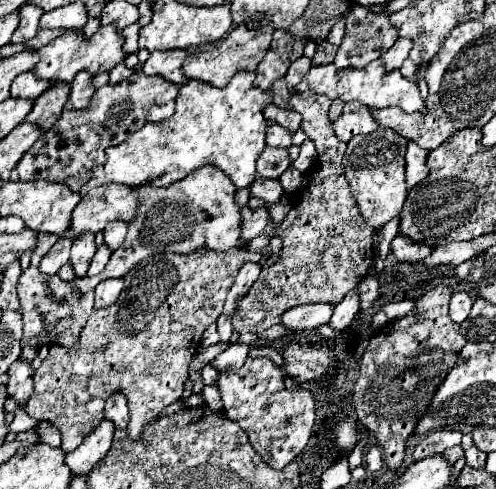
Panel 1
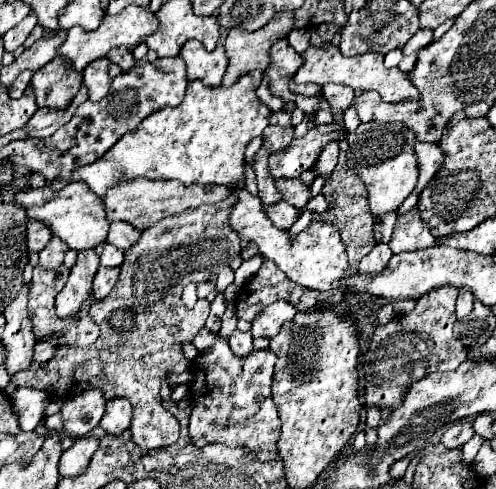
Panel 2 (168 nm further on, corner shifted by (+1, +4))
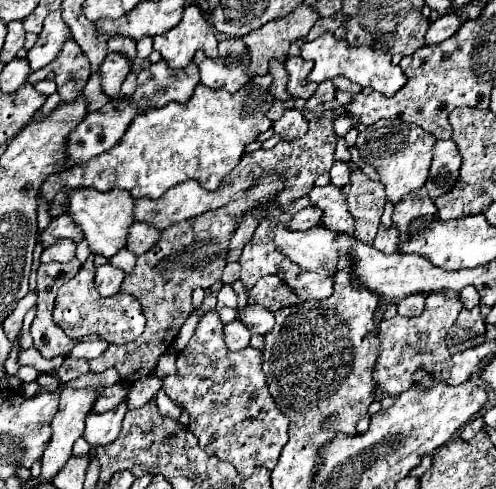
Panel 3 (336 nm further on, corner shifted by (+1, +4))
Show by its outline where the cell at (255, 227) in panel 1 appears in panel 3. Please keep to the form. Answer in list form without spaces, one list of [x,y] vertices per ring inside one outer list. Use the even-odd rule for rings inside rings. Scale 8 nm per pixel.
[[[308,207],[308,209],[302,209],[298,213],[294,213],[290,217],[290,223],[286,225],[288,229],[296,229],[296,231],[306,231],[314,225],[320,225],[320,215],[322,211],[316,209],[316,207]]]

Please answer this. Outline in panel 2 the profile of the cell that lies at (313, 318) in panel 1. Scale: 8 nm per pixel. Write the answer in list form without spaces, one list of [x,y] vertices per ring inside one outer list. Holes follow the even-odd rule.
[[[276,301],[272,305],[268,305],[266,309],[262,309],[254,321],[252,321],[252,335],[254,337],[274,337],[282,323],[292,319],[296,315],[294,305],[288,305],[288,301]]]

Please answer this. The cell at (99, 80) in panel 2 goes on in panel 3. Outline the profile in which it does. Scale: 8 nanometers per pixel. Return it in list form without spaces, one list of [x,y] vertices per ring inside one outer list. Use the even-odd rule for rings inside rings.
[[[110,53],[104,57],[98,73],[102,79],[102,89],[108,97],[116,97],[120,93],[120,85],[130,71],[130,61],[120,53]]]

